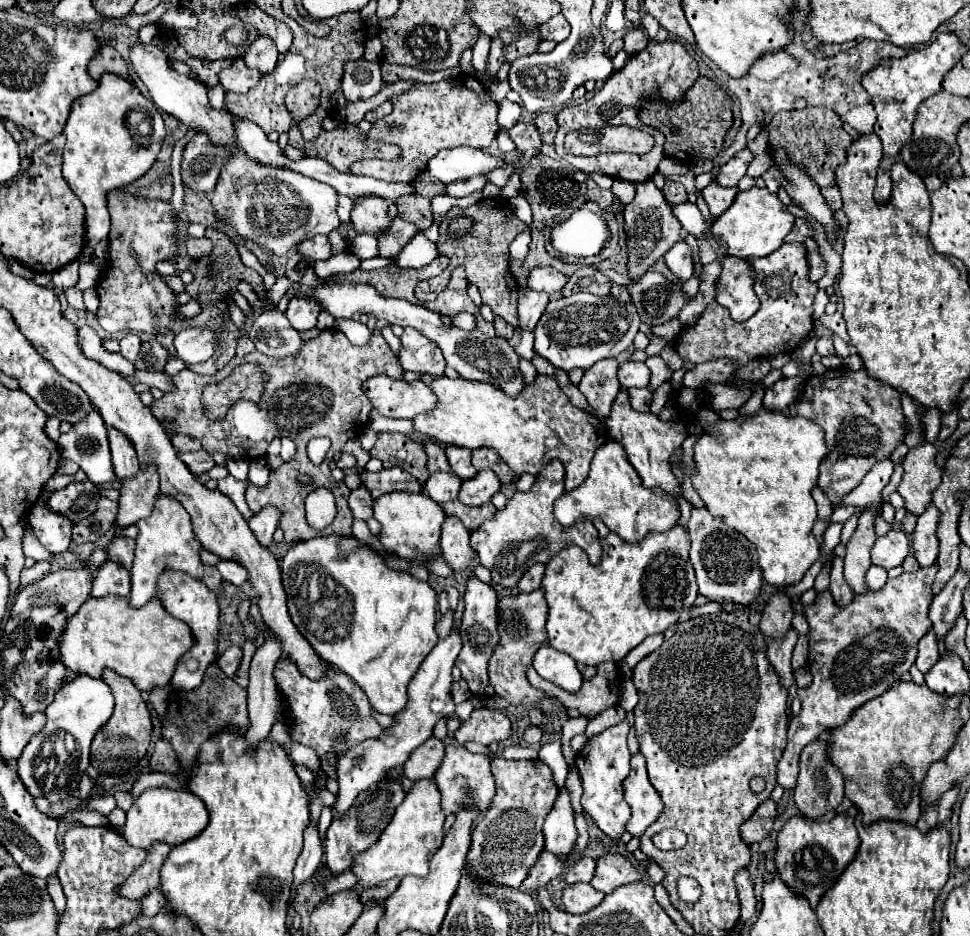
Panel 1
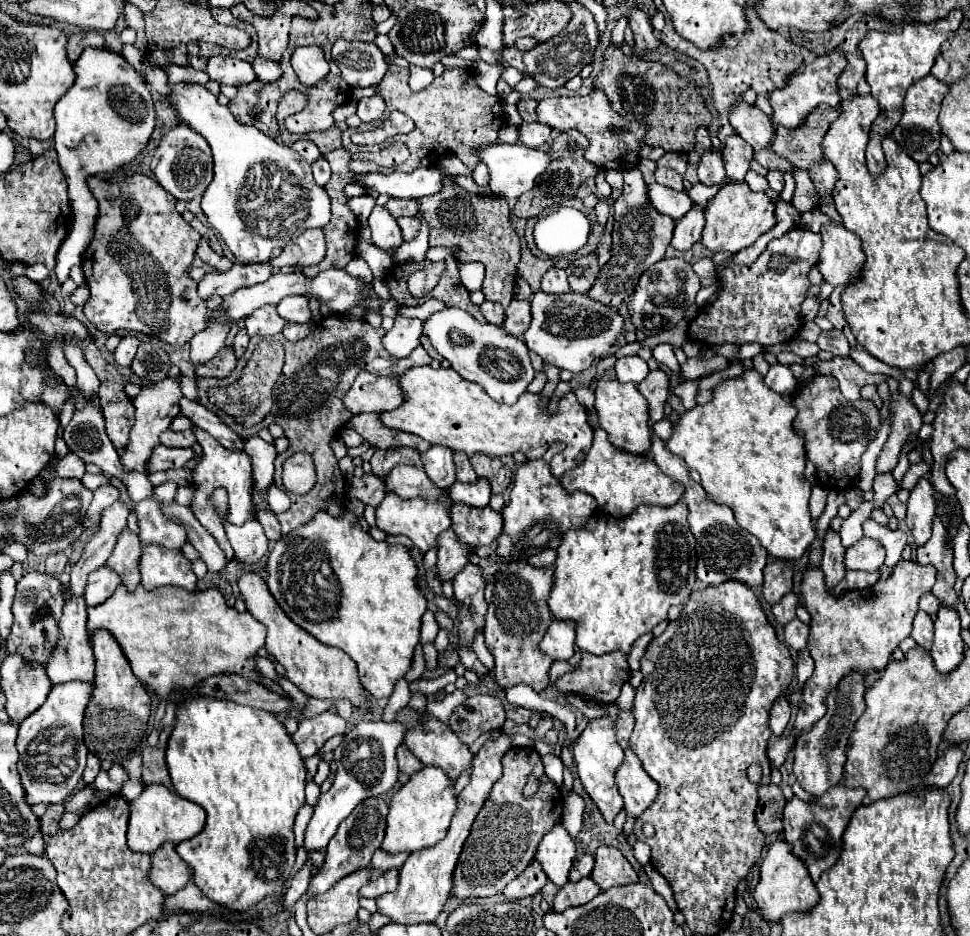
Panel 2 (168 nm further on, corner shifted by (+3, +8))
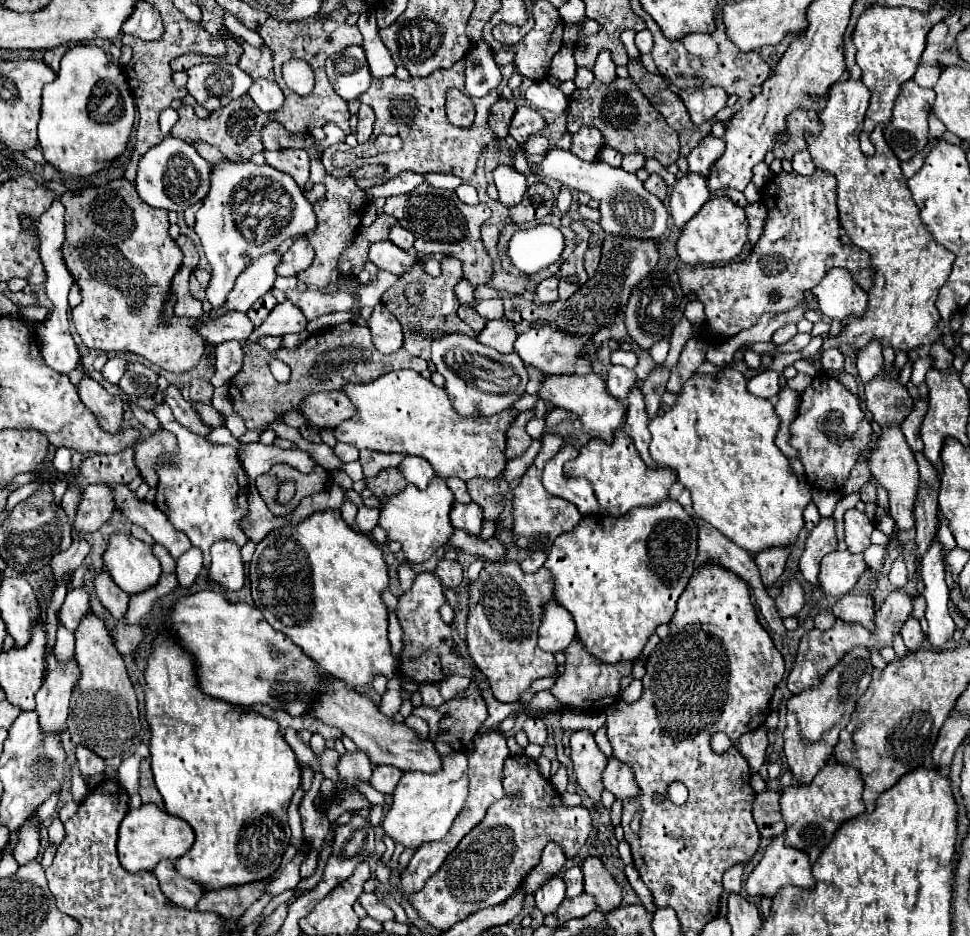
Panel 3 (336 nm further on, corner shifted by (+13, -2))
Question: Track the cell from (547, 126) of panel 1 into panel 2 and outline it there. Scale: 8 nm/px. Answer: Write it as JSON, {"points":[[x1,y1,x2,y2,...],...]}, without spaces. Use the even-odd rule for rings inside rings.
{"points":[[519,99,517,101,517,111,523,121,535,121,535,107,537,107,535,99]]}

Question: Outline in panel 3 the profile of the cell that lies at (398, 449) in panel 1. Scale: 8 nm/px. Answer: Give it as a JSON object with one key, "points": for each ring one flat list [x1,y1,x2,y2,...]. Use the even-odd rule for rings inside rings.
{"points":[[389,467,389,469,383,469,377,477,369,479,367,487,373,491,373,495,383,497,381,501,387,501,391,495,397,495,407,487,407,479,397,467]]}

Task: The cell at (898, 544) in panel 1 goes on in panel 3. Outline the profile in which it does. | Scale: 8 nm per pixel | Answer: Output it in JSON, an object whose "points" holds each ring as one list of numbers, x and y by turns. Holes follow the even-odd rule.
{"points":[[833,551,821,561,819,585,825,589,827,595,841,597,855,587,865,571,867,565,863,553,855,555,851,551]]}

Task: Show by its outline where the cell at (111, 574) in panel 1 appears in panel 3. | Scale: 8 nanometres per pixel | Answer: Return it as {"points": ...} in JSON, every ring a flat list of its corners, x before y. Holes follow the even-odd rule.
{"points":[[75,587,67,591,65,603,59,611,59,617,63,619,65,627,69,631,75,631,79,627,79,623,83,621,83,617,87,617,91,613,91,597,83,587]]}

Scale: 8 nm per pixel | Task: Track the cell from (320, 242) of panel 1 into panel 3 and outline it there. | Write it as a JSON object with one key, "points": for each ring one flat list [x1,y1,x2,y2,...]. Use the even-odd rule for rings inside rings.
{"points":[[299,237,281,257,275,271,279,277,295,277,297,273,305,271,313,263,313,259,315,259,315,249,307,241,307,237]]}

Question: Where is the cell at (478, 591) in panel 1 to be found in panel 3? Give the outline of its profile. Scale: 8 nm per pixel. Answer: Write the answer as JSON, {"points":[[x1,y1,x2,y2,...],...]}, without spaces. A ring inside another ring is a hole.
{"points":[[443,559,437,569,435,569,435,575,441,579,443,587,447,589,453,589,453,587,459,587,463,583,463,569,457,561,449,561,449,559]]}

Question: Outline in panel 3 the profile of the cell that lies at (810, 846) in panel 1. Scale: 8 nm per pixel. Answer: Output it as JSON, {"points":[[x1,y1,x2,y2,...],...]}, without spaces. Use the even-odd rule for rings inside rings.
{"points":[[827,763,825,769,813,779,811,785,789,785,781,795,781,815,787,825,785,829,785,845,801,849,809,855,811,865,817,861,819,853,829,845,835,831,865,811,863,799,863,781,859,779,859,771,849,765]]}

